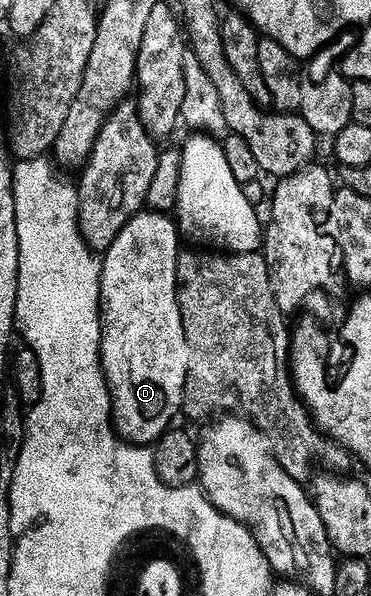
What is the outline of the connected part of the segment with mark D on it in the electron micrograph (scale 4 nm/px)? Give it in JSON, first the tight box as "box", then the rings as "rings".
{"box":[100,211,190,447],"rings":[[[141,211],[137,217],[130,219],[126,227],[114,239],[114,243],[103,254],[102,260],[104,270],[102,271],[102,291],[100,299],[102,302],[102,328],[100,331],[100,361],[104,364],[104,378],[108,381],[108,390],[112,392],[112,419],[117,432],[129,445],[143,445],[145,447],[155,446],[160,437],[173,428],[172,421],[177,416],[181,416],[184,408],[184,392],[186,391],[186,379],[190,371],[190,347],[186,339],[186,331],[182,323],[180,314],[180,304],[176,298],[176,268],[178,259],[182,252],[182,234],[178,228],[177,222],[167,213],[153,213],[151,211]]]}

